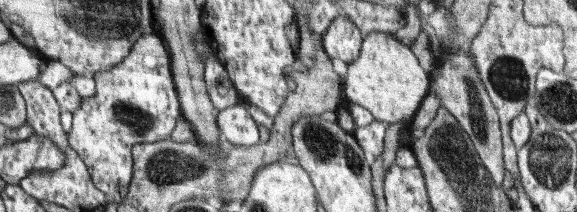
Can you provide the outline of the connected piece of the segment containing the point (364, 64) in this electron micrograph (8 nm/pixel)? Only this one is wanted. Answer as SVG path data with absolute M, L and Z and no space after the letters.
M370 32L364 36L360 56L348 64L343 96L351 103L370 110L375 120L386 124L401 121L411 123L421 101L429 92L429 76L417 62L418 55L409 47L391 33Z

